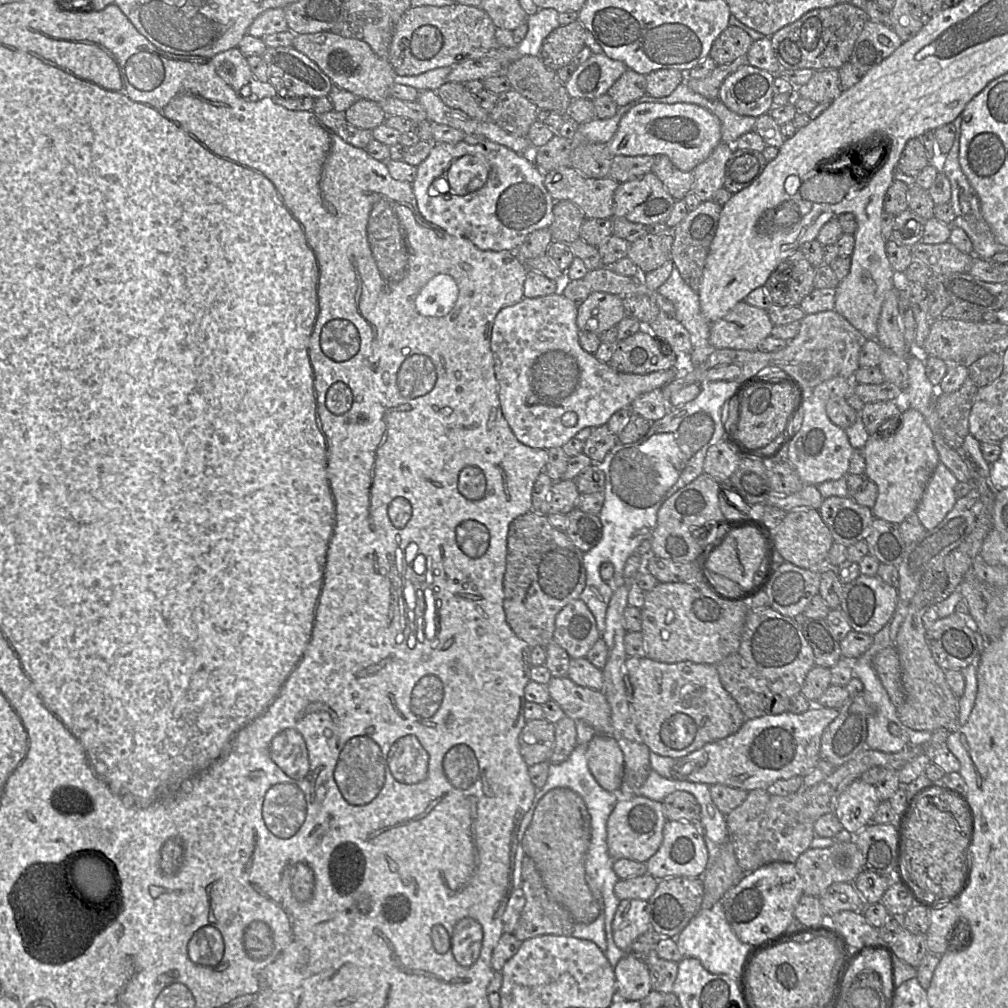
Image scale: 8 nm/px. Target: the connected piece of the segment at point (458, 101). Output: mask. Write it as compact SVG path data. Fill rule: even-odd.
M446 82L435 92L447 106L464 112L472 119L490 121L489 113L477 104L475 95L463 83Z

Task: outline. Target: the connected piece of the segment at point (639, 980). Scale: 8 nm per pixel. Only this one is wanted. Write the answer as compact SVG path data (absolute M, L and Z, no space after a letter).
M624 955L613 969L618 998L640 1001L652 990L649 970L644 961Z

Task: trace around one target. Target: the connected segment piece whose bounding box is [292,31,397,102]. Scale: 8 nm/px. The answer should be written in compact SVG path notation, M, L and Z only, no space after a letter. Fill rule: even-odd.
M323 31L296 34L292 47L314 61L335 86L353 93L358 98L381 102L392 97L390 88L395 83L397 74L389 59L378 56L365 41Z

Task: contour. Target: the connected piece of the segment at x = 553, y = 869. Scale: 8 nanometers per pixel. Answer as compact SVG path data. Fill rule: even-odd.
M553 788L538 801L531 822L520 839L549 895L571 914L575 924L590 923L599 914L599 905L586 880L585 856L590 840L590 815L583 799L568 788Z

